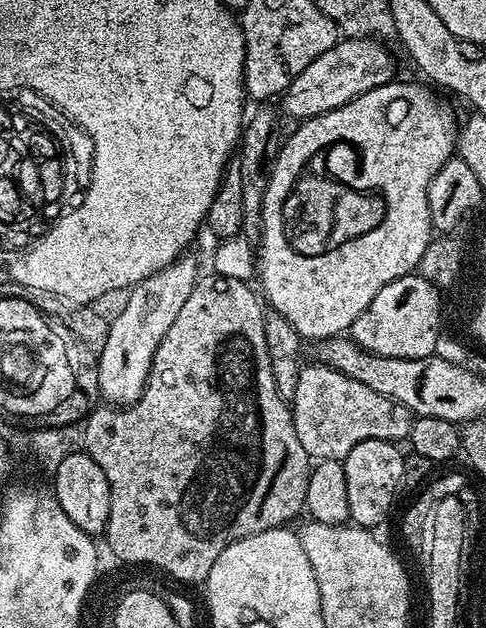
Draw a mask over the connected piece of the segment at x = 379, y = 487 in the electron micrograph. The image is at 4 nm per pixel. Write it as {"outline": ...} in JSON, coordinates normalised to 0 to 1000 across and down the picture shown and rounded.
{"outline":[[[749,701],[749,707],[733,707],[716,726],[702,731],[710,769],[716,777],[718,830],[733,838],[778,841],[802,818],[802,804],[811,799],[811,785],[827,768],[827,753],[835,748],[835,736],[827,731],[821,712],[809,704],[790,701]]]}

